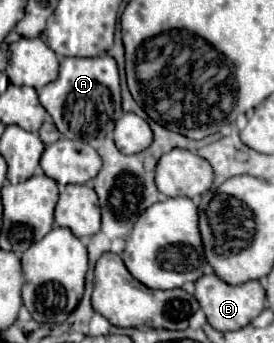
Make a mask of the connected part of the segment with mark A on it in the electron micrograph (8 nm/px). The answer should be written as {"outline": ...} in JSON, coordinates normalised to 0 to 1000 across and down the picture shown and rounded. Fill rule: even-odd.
{"outline":[[[398,157],[347,169],[230,169],[215,227],[179,239],[142,268],[142,292],[237,402],[310,414],[383,402],[398,385],[412,385],[420,356],[449,338],[427,181]]]}

